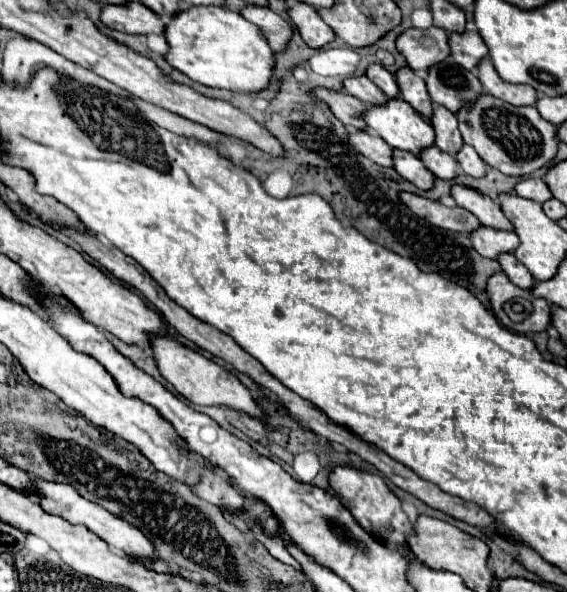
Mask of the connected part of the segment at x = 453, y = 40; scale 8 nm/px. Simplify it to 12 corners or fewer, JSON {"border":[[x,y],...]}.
{"border":[[471,30],[449,34],[451,58],[473,70],[487,56]]}

